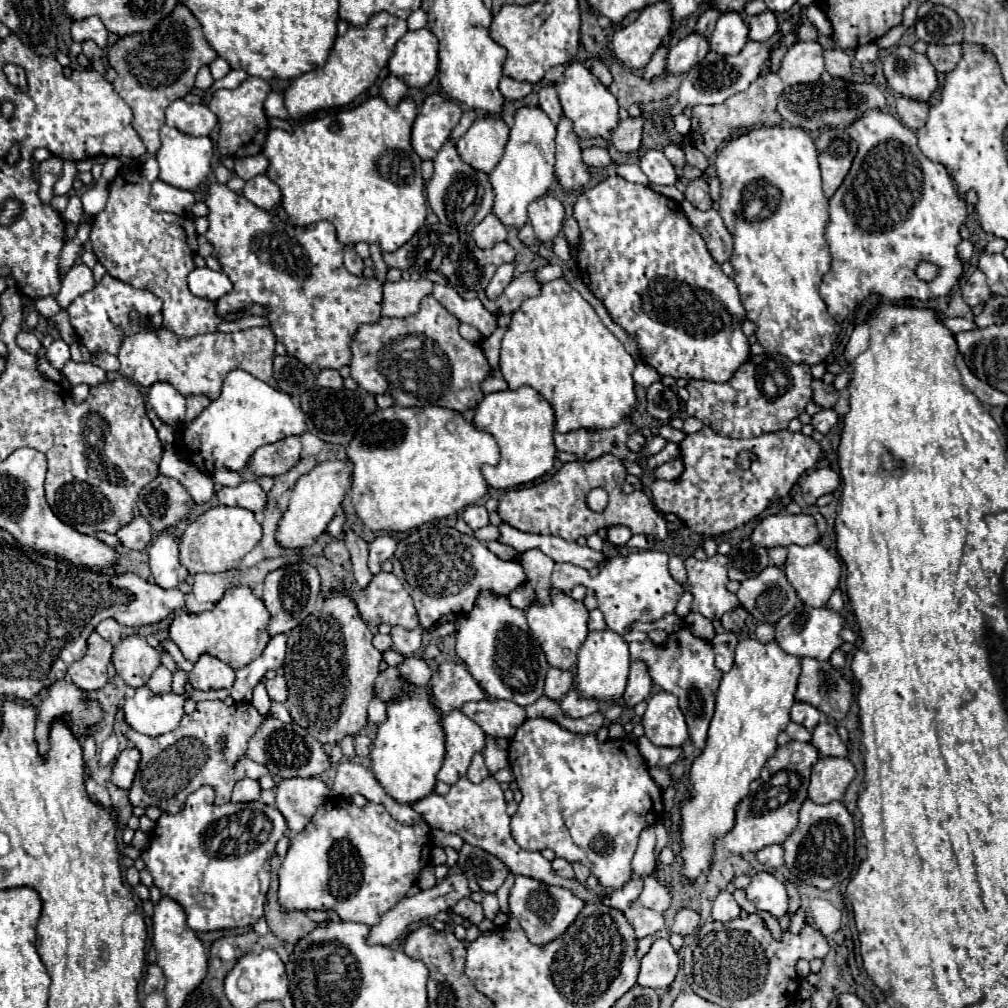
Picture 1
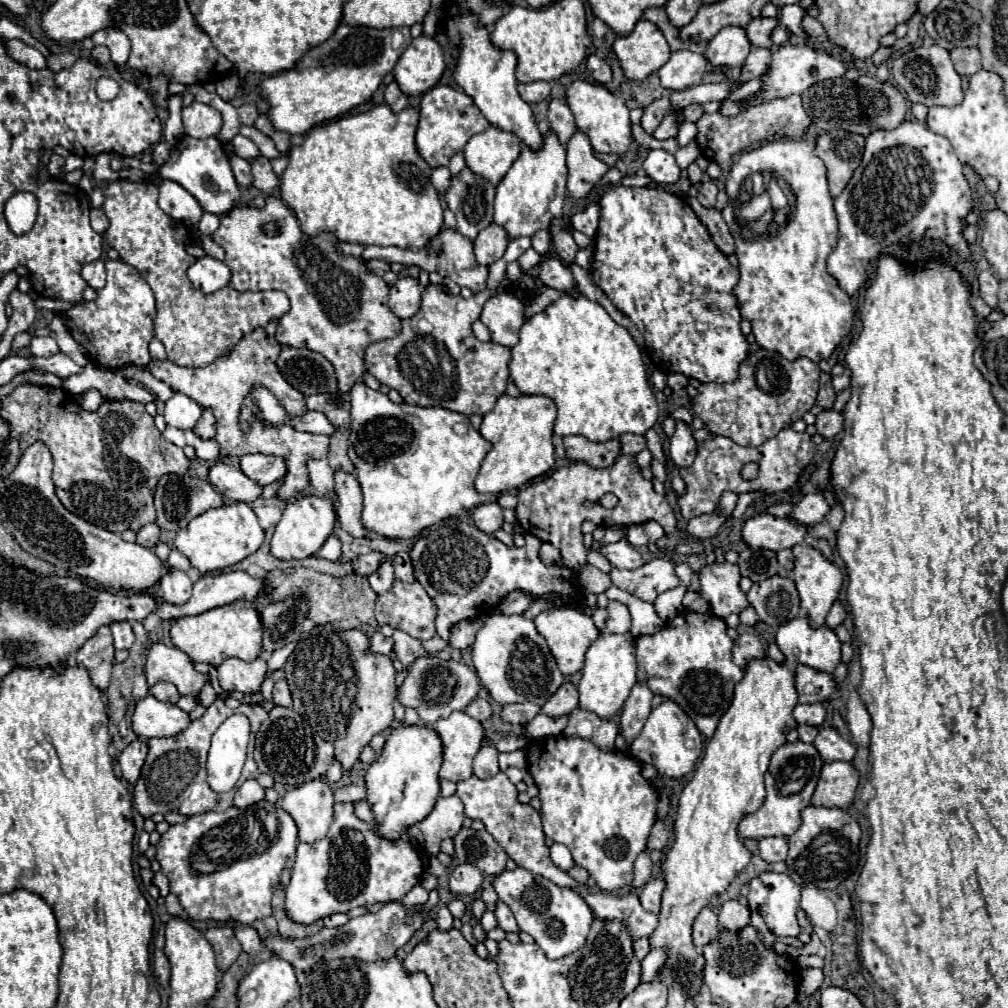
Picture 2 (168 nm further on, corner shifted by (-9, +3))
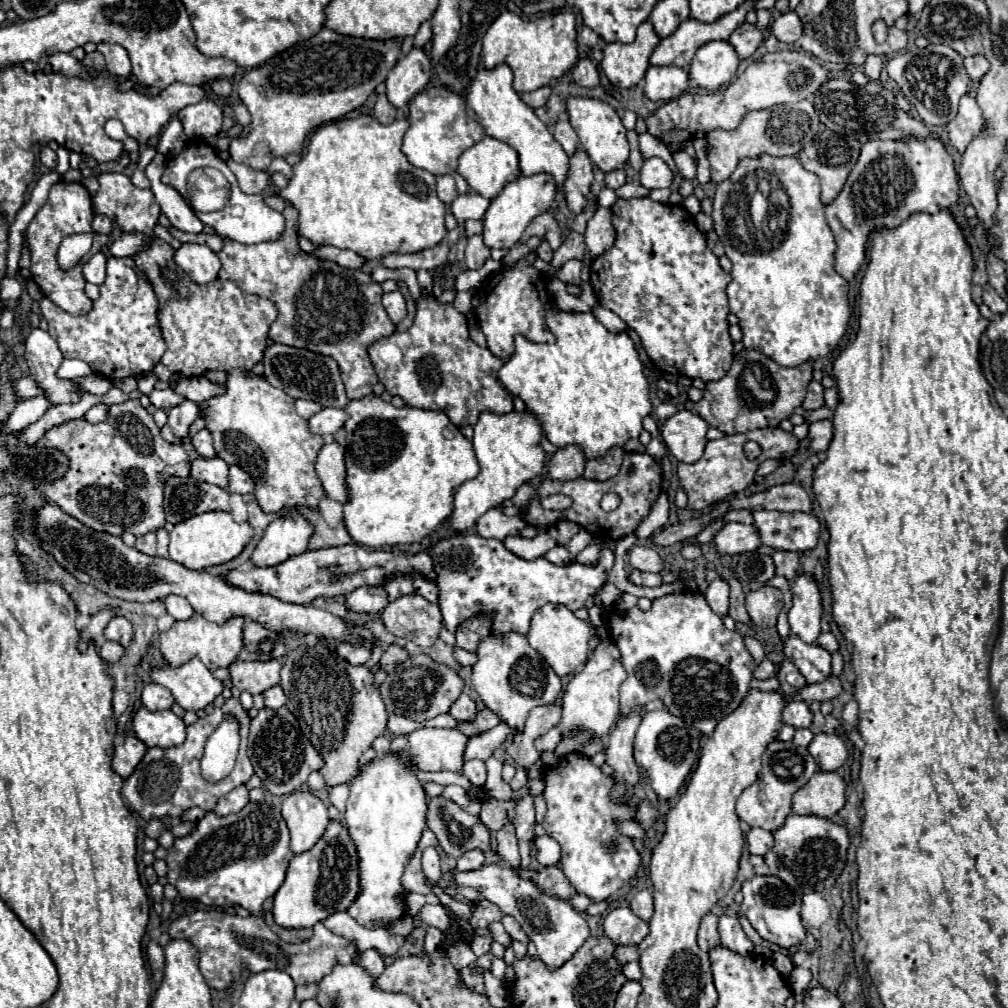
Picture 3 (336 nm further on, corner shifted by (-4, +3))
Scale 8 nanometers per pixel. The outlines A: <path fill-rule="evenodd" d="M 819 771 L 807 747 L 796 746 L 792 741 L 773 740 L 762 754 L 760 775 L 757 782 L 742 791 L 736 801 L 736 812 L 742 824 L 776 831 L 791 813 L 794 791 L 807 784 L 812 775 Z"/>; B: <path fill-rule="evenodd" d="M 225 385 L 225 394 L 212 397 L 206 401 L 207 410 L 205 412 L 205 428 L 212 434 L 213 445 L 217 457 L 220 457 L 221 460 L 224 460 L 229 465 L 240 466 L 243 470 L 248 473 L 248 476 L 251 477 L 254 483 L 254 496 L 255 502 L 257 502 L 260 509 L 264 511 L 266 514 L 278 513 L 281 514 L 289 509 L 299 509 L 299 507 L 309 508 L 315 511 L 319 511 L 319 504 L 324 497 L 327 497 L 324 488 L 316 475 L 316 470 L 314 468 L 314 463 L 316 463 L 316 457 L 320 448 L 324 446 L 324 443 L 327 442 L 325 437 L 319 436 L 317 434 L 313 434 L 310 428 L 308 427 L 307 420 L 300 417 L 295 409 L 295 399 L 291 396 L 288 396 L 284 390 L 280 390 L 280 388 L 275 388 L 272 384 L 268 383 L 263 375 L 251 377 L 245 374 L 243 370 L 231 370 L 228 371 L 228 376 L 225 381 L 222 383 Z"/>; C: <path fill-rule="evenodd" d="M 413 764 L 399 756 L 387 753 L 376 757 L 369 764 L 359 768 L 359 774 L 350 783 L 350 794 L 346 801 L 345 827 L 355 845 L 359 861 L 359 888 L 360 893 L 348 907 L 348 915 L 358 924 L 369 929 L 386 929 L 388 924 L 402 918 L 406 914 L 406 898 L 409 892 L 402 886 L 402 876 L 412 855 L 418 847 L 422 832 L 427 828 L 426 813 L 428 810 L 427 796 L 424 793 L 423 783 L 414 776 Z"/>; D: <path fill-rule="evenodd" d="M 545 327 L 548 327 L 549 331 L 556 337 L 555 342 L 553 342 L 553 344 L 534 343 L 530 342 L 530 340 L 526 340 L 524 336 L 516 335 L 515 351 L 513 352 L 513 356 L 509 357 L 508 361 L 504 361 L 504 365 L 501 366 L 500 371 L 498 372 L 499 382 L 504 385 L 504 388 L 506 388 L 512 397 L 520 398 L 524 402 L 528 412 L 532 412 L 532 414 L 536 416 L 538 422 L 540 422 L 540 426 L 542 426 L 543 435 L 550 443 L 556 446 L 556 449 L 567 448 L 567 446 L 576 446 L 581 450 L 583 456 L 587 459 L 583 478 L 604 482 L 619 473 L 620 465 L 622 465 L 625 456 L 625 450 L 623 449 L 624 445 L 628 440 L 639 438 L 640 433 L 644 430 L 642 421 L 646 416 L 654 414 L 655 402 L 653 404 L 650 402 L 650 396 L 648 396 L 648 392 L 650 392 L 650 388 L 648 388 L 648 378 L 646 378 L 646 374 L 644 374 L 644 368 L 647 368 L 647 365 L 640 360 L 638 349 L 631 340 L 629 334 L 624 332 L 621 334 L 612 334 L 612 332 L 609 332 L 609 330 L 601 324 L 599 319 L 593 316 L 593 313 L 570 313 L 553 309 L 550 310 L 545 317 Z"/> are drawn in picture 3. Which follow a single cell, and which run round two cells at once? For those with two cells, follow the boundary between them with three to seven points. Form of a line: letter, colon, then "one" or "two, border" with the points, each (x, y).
A: one
B: one
C: one
D: two, border (622, 447), (614, 446), (603, 455), (587, 460)

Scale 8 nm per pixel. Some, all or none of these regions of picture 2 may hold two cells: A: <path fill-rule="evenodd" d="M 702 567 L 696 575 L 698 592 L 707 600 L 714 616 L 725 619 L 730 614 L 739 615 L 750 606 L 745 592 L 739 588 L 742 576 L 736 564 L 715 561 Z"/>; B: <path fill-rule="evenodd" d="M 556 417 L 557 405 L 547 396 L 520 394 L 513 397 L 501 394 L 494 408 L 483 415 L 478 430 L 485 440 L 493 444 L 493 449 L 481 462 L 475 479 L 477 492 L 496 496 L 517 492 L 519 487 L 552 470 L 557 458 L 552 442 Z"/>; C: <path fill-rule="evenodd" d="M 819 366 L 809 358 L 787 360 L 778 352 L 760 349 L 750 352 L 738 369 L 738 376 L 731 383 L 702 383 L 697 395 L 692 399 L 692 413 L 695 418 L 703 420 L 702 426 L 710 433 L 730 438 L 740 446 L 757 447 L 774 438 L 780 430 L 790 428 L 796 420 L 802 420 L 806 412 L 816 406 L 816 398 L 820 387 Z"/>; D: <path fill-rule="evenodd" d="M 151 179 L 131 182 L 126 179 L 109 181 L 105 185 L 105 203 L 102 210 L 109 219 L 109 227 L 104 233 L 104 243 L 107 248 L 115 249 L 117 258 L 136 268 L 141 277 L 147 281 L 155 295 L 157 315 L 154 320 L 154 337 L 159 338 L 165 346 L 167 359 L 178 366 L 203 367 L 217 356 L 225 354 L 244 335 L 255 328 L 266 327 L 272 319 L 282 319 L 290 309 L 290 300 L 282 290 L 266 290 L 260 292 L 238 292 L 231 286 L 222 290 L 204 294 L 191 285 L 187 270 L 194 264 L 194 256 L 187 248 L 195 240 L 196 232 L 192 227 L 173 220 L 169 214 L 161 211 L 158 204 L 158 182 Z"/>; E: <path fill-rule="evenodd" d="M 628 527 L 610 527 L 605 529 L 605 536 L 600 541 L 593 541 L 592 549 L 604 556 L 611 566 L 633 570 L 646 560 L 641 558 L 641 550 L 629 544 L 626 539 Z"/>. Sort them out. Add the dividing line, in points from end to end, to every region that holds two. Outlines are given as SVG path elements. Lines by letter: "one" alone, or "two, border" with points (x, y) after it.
A: one
B: one
C: one
D: one
E: two, border (625, 539), (601, 544), (596, 548), (592, 547)

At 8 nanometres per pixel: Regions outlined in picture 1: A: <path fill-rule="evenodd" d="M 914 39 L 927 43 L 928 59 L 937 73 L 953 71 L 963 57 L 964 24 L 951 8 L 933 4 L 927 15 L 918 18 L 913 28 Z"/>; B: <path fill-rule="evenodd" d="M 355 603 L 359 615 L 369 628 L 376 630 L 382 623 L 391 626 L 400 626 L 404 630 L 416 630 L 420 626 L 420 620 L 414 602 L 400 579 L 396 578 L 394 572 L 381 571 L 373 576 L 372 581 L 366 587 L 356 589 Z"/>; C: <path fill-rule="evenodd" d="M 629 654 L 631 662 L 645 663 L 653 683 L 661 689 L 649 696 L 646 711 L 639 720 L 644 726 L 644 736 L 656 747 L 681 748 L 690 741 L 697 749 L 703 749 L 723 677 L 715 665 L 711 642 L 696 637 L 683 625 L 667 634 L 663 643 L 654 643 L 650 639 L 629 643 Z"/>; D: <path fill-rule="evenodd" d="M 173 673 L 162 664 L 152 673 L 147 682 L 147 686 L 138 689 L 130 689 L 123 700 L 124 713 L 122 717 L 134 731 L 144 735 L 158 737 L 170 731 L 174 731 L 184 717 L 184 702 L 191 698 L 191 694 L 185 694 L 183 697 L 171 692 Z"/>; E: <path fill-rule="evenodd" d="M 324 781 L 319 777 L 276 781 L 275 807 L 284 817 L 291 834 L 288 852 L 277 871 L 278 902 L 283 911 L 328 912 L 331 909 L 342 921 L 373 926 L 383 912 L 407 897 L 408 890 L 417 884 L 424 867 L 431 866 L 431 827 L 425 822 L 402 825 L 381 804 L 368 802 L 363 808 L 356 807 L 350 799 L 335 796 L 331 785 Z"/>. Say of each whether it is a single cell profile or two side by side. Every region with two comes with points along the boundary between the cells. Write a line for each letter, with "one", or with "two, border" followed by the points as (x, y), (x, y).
A: two, border (960, 44), (943, 44), (927, 45)
B: one
C: two, border (661, 691), (663, 690), (676, 697), (690, 740)
D: two, border (146, 686), (155, 694), (170, 692)
E: two, border (335, 797), (331, 797), (299, 832), (291, 835)

